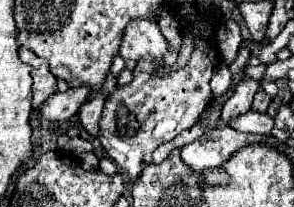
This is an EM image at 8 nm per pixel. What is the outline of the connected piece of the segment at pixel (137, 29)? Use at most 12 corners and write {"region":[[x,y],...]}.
{"region":[[132,19],[122,33],[124,59],[162,61],[168,43],[156,21]]}

